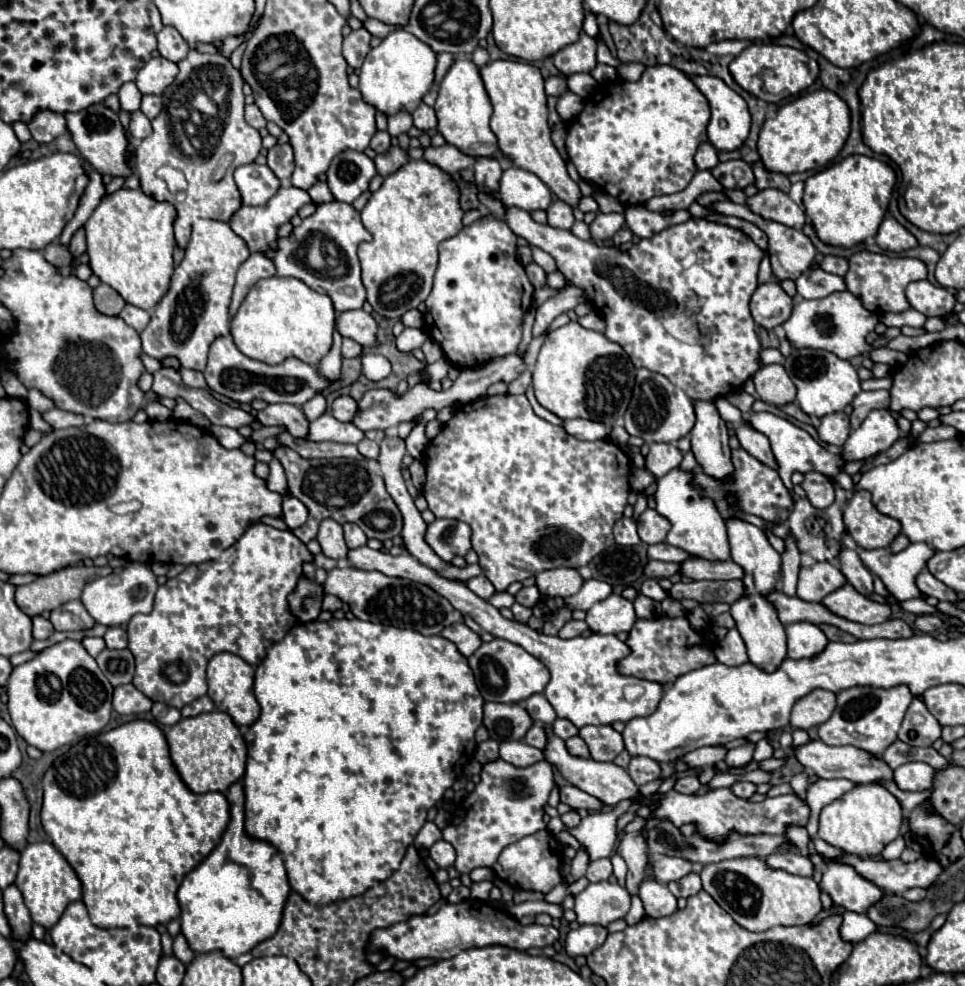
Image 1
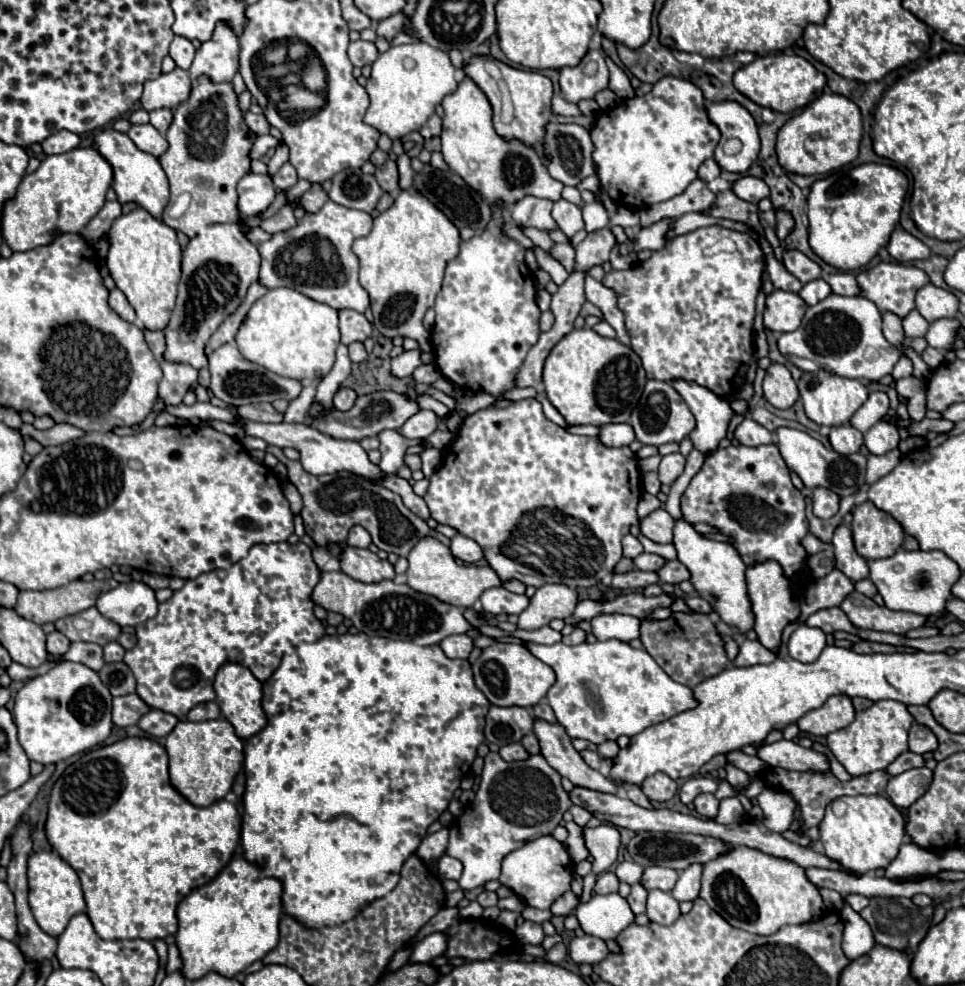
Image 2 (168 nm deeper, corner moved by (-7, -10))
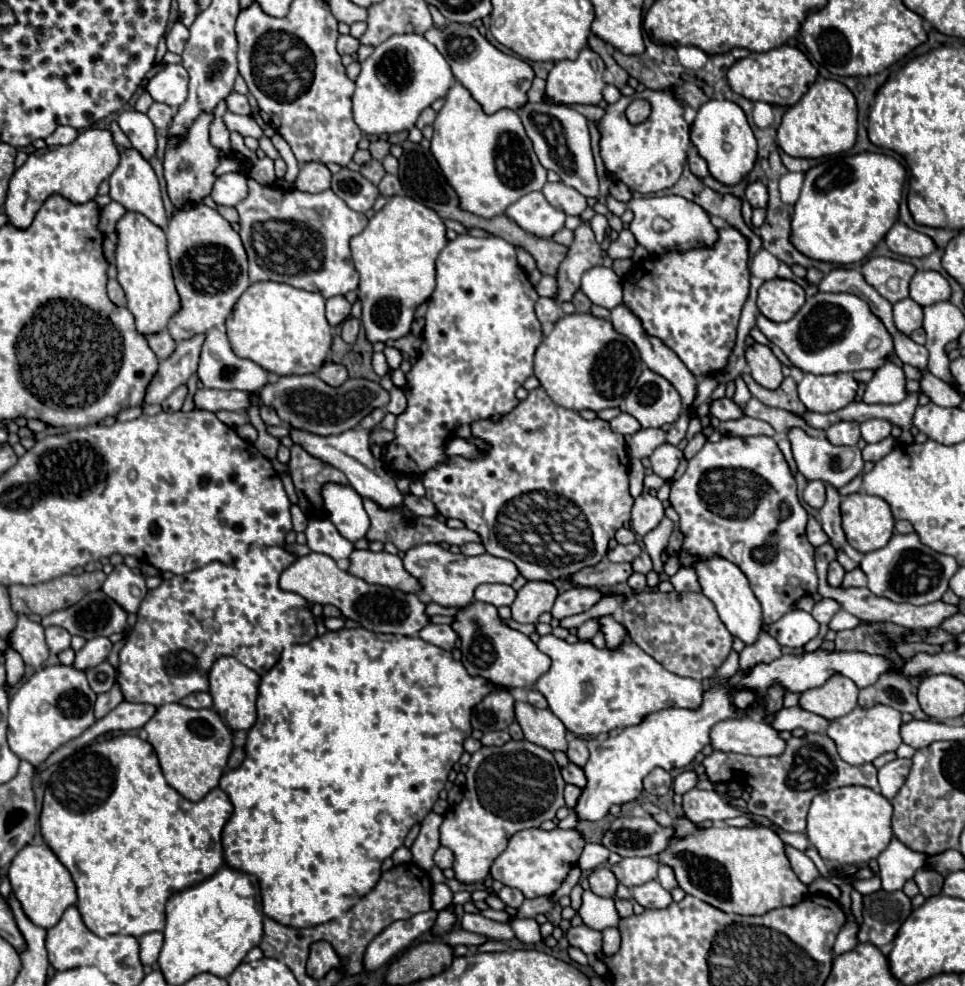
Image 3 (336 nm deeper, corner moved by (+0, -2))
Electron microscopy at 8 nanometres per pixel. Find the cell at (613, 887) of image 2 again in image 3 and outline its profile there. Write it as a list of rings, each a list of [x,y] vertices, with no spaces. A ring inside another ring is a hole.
[[[607,866],[593,870],[591,876],[589,876],[589,884],[591,884],[591,890],[597,896],[603,896],[603,898],[613,898],[615,896],[617,878],[613,876],[613,872]]]

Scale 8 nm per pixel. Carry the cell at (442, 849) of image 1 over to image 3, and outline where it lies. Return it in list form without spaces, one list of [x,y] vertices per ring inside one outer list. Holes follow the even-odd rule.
[[[439,848],[437,852],[435,852],[435,864],[441,868],[441,870],[445,870],[445,868],[451,868],[451,864],[453,864],[453,852],[449,850],[449,848]]]

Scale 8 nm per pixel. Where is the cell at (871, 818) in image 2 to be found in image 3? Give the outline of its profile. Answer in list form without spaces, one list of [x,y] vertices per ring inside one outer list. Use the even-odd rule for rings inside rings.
[[[843,786],[827,792],[827,800],[823,800],[823,796],[813,798],[807,814],[807,838],[827,862],[841,866],[867,864],[877,858],[893,838],[891,814],[893,808],[885,796],[863,786]]]

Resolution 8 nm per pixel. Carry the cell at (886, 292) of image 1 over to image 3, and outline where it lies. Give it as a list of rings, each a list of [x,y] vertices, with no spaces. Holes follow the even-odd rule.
[[[875,256],[869,258],[863,268],[861,274],[865,276],[865,280],[883,296],[887,298],[891,304],[903,300],[909,296],[909,282],[913,276],[913,264],[903,262],[903,260],[895,260],[895,258],[885,258],[885,256]],[[891,276],[901,278],[901,290],[899,292],[891,292],[885,284]]]

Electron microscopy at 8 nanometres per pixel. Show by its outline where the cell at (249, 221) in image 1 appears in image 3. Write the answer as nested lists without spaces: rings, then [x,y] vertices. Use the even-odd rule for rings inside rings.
[[[307,162],[301,166],[299,178],[295,182],[295,188],[301,192],[323,192],[331,186],[331,172],[321,162]]]

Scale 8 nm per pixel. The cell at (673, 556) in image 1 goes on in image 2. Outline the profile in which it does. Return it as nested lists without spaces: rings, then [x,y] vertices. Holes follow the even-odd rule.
[[[640,554],[638,558],[634,558],[634,564],[638,570],[646,570],[646,572],[658,572],[658,568],[662,568],[662,564],[666,564],[666,560],[658,554]]]

